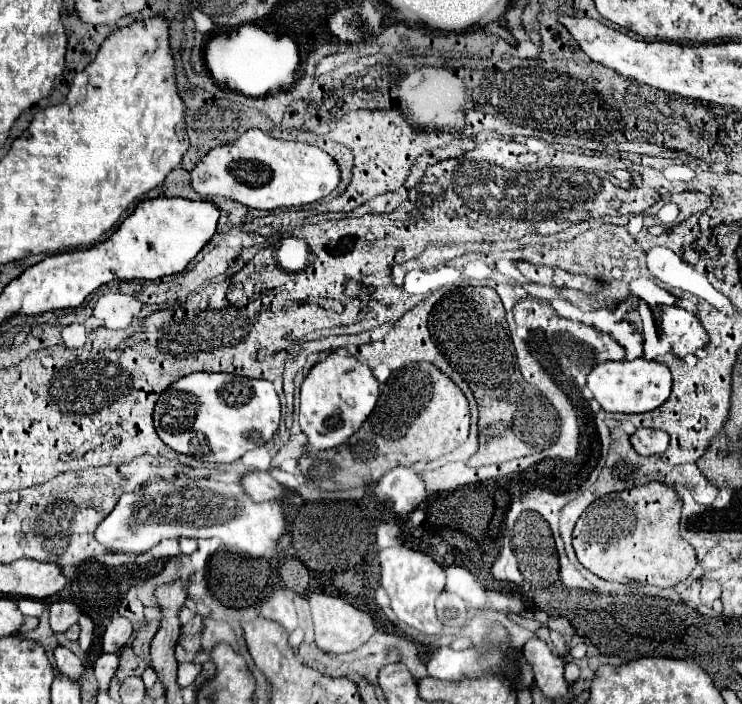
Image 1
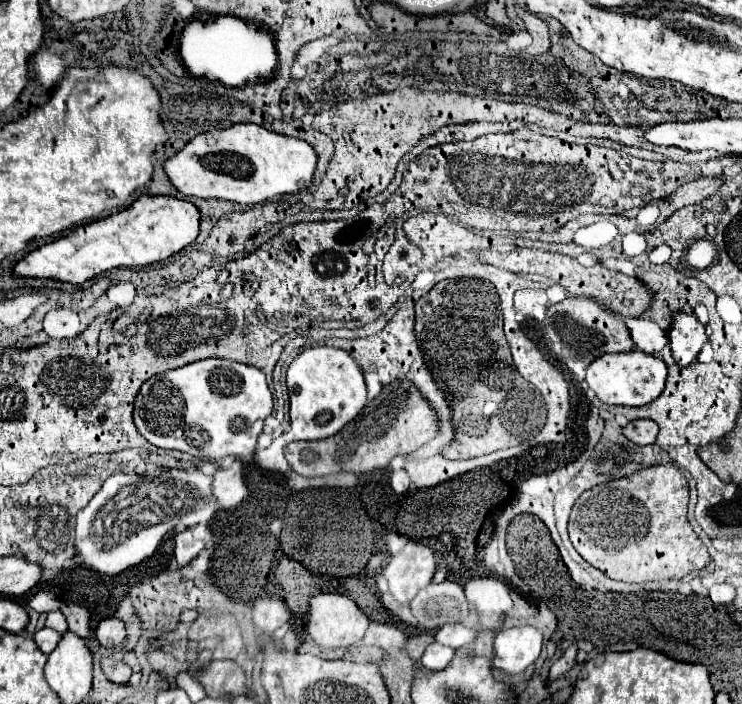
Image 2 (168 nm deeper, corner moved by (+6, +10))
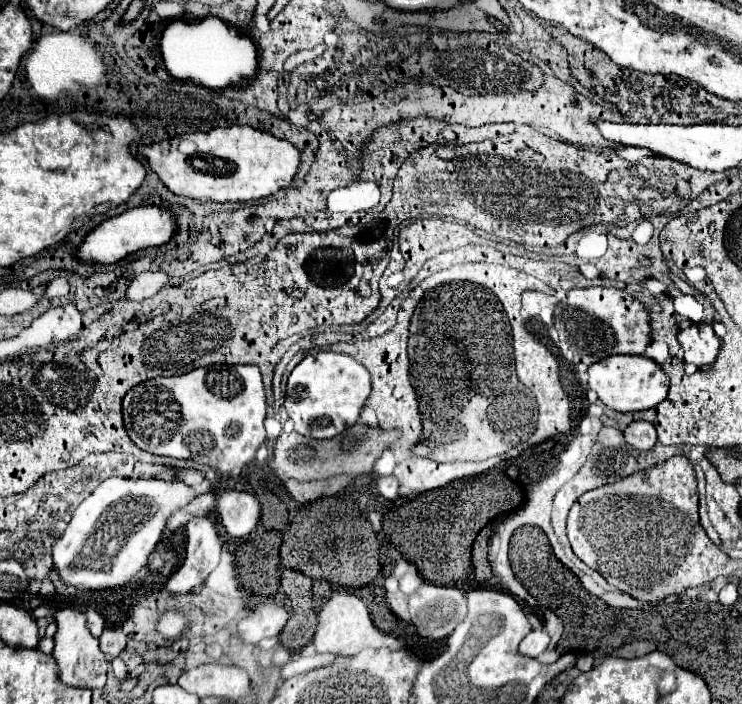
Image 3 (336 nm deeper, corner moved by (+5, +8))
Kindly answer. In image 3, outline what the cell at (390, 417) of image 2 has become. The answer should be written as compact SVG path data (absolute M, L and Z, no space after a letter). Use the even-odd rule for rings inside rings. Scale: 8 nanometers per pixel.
M355 424L351 426L349 430L345 430L343 434L331 438L331 440L315 440L315 438L307 438L307 436L301 436L297 432L291 432L291 434L281 434L277 440L269 440L269 448L273 448L273 456L269 460L269 466L275 470L275 474L279 478L295 478L295 480L301 480L301 482L311 482L311 480L323 480L323 478L331 478L335 474L353 474L353 472L371 472L375 460L381 456L383 450L389 448L389 444L393 444L395 440L399 438L399 434L391 432L387 434L385 430L371 430L363 424Z

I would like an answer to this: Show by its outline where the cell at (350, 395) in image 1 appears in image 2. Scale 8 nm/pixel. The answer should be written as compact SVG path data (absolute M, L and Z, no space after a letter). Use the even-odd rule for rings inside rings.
M316 346L300 352L288 368L288 394L290 394L290 422L292 428L286 436L280 436L266 450L256 452L254 462L266 470L286 472L288 462L284 458L284 448L296 440L324 440L340 432L348 422L352 422L358 412L366 406L366 384L360 366L354 358L338 348Z

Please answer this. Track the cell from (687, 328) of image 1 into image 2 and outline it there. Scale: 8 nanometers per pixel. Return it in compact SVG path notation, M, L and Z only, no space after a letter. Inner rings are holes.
M686 312L672 314L668 338L670 338L672 356L680 366L688 366L690 362L694 362L704 342L708 340L700 320L694 314L686 314Z

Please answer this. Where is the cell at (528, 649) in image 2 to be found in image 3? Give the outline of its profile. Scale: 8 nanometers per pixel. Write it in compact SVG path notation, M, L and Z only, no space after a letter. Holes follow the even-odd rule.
M533 630L531 634L527 634L527 638L523 638L523 642L521 642L521 654L527 654L527 656L531 656L531 658L535 658L535 656L539 656L539 654L543 654L545 650L547 650L547 646L549 646L549 634L547 632L543 632L543 630Z

